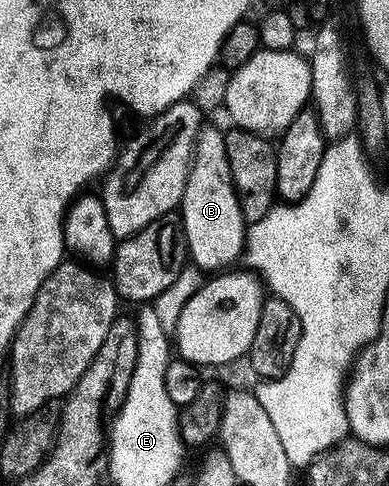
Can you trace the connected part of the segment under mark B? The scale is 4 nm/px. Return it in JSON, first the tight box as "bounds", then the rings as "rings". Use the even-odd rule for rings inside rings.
{"bounds":[179,124,247,271],"rings":[[[209,124],[202,125],[195,140],[193,162],[179,207],[179,221],[185,235],[188,261],[201,271],[224,271],[236,263],[233,262],[236,258],[238,261],[242,257],[247,223],[239,208],[233,177],[229,175],[225,134]]]}

